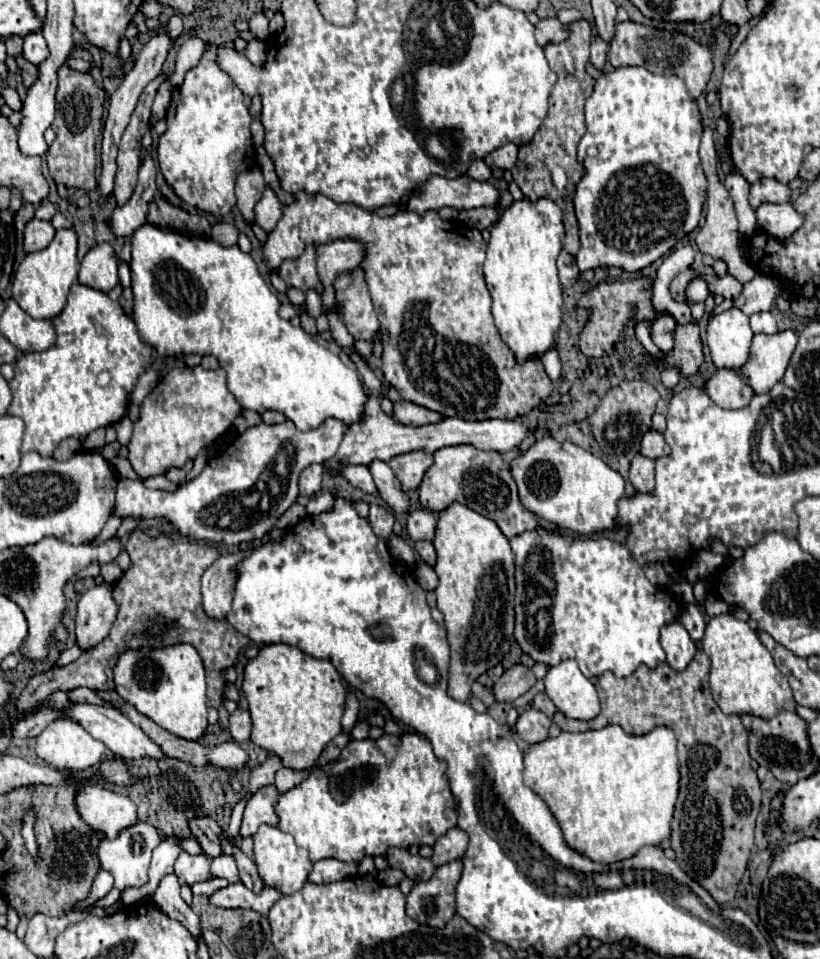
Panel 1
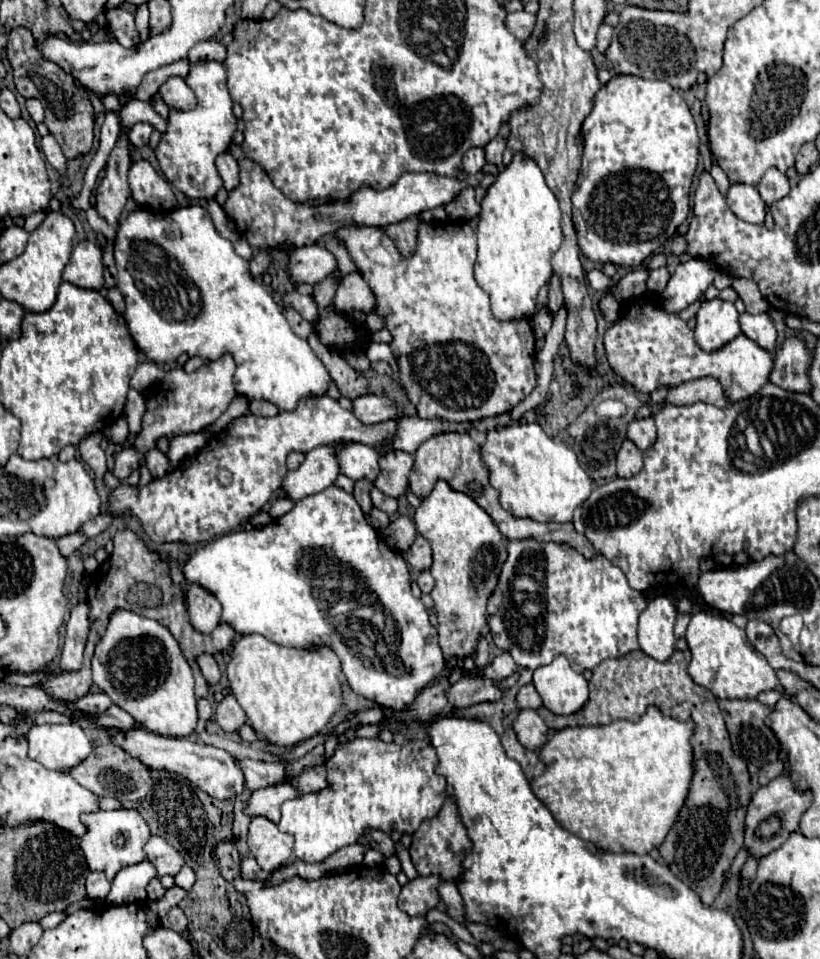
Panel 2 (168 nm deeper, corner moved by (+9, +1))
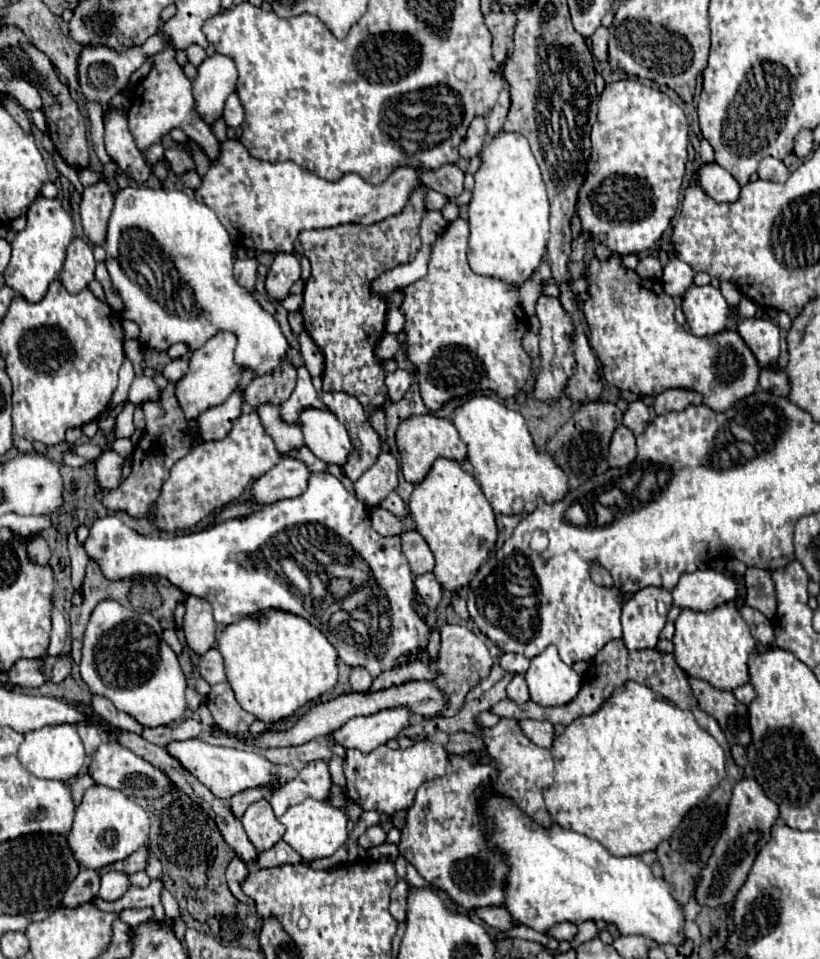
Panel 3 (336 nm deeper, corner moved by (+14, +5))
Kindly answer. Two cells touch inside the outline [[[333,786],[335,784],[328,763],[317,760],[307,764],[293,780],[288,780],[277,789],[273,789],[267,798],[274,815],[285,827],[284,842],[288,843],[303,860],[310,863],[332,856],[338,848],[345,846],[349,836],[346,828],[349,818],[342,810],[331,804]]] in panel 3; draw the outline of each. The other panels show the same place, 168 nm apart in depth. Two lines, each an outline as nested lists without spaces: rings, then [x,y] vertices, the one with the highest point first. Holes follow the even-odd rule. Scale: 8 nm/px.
[[[317,760],[307,764],[293,780],[273,789],[267,800],[270,801],[274,815],[280,819],[290,806],[300,804],[307,798],[331,803],[333,786],[335,784],[328,763]]]
[[[307,798],[300,804],[290,806],[279,819],[285,827],[284,842],[288,843],[303,860],[308,860],[310,863],[320,858],[328,858],[338,848],[345,846],[349,836],[348,828],[346,828],[348,821],[349,818],[339,808],[313,798]]]

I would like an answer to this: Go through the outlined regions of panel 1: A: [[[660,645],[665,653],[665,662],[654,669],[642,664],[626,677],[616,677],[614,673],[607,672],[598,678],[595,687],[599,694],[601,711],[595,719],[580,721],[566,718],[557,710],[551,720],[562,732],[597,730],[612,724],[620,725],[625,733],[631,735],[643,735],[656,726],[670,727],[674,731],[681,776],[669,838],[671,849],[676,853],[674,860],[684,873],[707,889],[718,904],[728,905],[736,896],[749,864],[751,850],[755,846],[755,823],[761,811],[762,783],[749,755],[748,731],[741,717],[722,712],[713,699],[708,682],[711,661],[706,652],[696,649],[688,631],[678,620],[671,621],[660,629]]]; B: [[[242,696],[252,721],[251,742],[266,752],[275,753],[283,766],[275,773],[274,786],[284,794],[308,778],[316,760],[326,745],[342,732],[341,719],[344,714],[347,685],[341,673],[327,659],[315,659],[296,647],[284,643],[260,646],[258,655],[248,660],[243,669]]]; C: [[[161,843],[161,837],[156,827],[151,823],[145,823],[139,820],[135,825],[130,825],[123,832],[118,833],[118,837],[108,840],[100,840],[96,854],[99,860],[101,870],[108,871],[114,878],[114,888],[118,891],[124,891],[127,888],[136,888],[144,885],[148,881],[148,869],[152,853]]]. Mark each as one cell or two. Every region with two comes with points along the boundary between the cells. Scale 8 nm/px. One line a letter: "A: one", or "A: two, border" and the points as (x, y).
A: two, border (697, 650), (688, 664), (681, 670), (676, 670), (665, 662)
B: two, border (282, 766), (297, 769), (307, 768), (309, 770)
C: one

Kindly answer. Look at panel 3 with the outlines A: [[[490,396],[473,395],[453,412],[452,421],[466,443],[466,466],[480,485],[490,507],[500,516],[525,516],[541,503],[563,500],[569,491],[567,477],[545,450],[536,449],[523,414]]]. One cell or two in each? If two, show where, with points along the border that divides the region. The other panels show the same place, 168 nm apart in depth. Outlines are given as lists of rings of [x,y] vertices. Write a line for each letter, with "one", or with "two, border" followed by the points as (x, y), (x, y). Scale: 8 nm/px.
A: one

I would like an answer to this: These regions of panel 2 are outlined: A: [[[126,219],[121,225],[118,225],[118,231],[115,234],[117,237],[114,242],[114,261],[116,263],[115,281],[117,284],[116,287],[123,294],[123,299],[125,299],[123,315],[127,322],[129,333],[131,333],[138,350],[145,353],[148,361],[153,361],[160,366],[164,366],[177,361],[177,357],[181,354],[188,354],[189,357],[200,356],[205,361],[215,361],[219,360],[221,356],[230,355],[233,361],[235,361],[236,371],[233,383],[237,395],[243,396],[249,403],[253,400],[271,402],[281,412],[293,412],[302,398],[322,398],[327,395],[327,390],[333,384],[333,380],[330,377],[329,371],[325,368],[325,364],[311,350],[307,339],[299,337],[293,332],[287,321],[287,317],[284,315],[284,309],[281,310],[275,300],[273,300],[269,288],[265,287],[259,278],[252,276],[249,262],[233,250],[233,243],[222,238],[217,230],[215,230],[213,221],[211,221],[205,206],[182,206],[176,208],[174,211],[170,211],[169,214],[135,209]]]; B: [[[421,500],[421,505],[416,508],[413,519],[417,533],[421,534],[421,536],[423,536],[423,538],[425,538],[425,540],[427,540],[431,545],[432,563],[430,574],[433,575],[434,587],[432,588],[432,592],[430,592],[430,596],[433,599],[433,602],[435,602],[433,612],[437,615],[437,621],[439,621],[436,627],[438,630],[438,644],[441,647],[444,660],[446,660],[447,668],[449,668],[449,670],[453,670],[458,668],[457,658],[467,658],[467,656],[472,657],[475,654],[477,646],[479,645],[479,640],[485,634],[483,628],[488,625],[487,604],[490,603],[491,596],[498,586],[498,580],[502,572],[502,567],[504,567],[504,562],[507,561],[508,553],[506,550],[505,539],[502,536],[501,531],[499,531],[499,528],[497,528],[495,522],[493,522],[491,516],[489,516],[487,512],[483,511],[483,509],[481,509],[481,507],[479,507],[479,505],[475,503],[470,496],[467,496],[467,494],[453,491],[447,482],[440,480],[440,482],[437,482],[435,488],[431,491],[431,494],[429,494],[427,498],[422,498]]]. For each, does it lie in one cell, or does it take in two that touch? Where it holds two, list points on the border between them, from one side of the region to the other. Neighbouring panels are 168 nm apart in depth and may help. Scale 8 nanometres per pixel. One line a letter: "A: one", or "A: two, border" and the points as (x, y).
A: one
B: one

